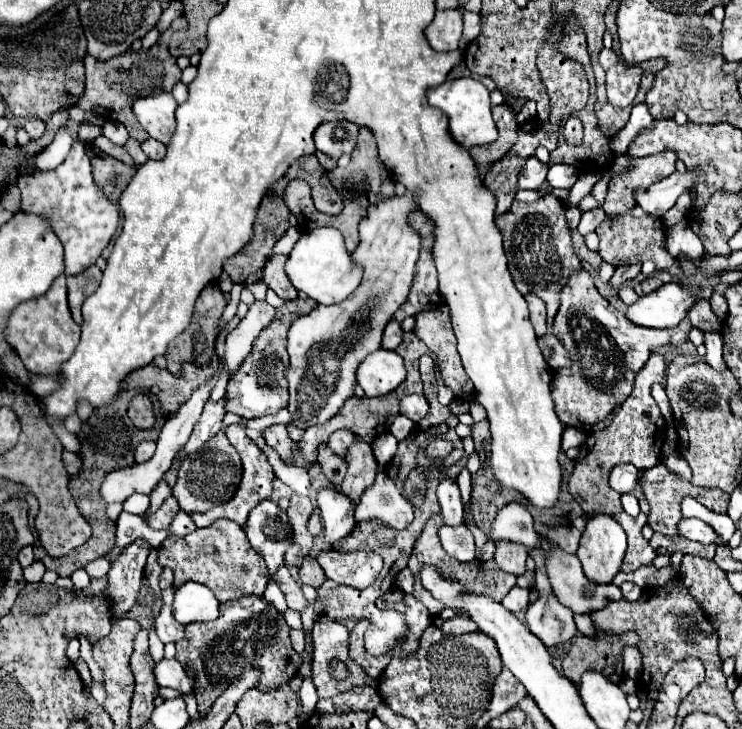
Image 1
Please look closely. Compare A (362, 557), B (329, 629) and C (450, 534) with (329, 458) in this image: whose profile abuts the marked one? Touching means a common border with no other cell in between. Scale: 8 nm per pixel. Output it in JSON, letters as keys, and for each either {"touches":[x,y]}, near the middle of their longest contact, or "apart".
{"A":"apart","B":"apart","C":"apart"}

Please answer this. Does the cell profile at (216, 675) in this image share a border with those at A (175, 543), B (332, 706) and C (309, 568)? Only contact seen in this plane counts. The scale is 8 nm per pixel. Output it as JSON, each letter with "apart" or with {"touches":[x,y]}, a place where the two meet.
{"A":{"touches":[242,595]},"B":"apart","C":"apart"}

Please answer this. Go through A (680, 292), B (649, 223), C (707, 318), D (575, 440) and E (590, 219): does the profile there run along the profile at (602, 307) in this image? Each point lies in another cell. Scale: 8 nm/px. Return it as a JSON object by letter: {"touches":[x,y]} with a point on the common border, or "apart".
{"A":{"touches":[650,327]},"B":"apart","C":{"touches":[690,321]},"D":{"touches":[576,428]},"E":"apart"}

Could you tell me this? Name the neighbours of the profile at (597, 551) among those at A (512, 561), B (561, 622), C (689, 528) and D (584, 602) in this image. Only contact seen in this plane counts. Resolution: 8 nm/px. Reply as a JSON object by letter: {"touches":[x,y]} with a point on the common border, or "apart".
{"A":"apart","B":"apart","C":"apart","D":{"touches":[586,575]}}

